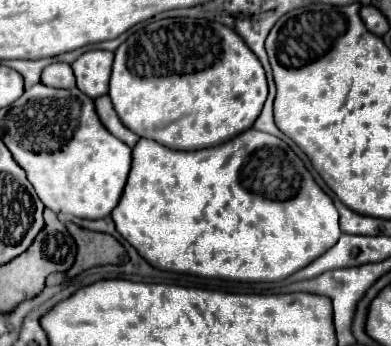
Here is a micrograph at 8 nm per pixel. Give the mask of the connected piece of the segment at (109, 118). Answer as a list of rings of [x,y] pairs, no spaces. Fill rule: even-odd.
[[[108,95],[96,99],[96,113],[98,113],[102,125],[104,125],[112,135],[116,135],[116,137],[118,137],[120,141],[124,141],[128,147],[134,147],[134,145],[136,145],[138,135],[136,135],[134,131],[126,129],[126,127],[120,123],[120,119],[118,119],[118,115],[116,115],[116,111],[114,111]]]

